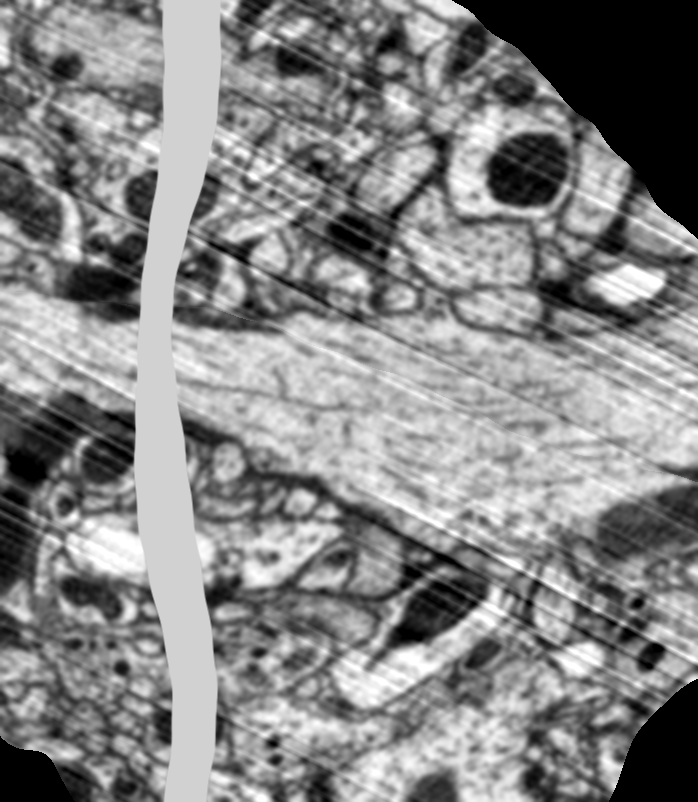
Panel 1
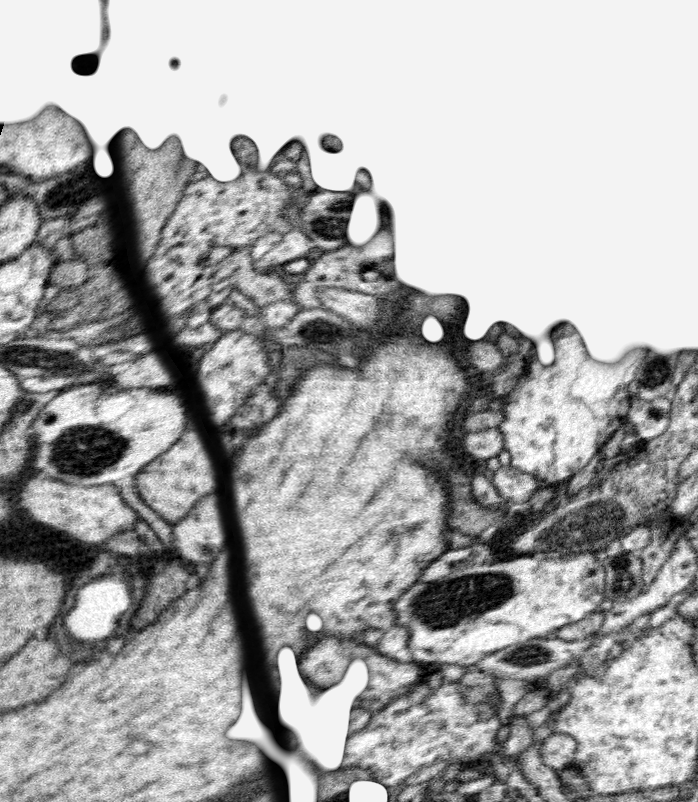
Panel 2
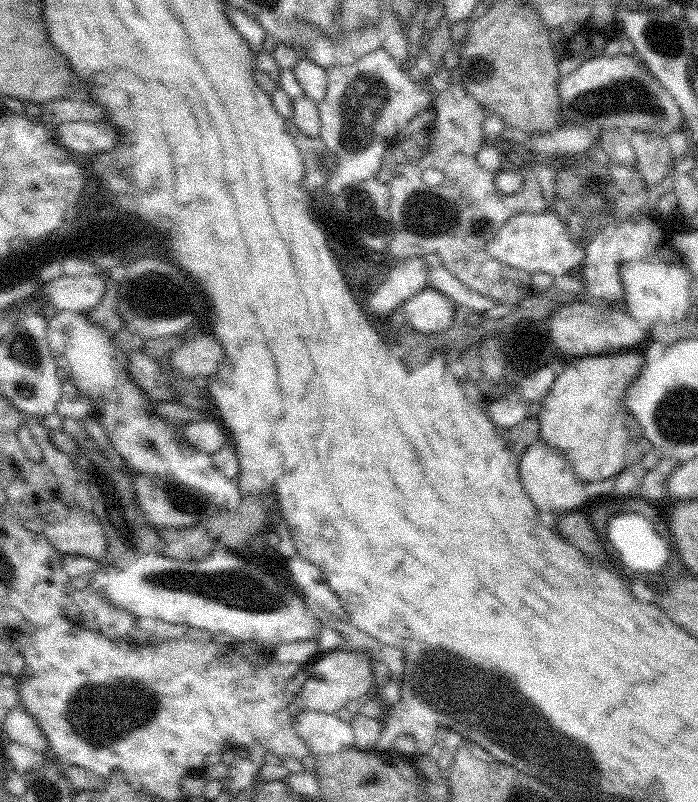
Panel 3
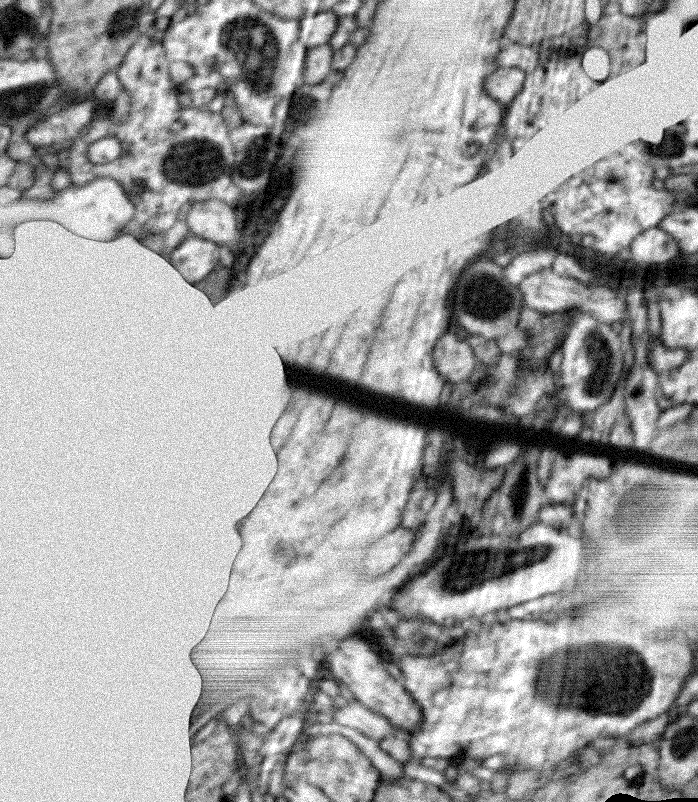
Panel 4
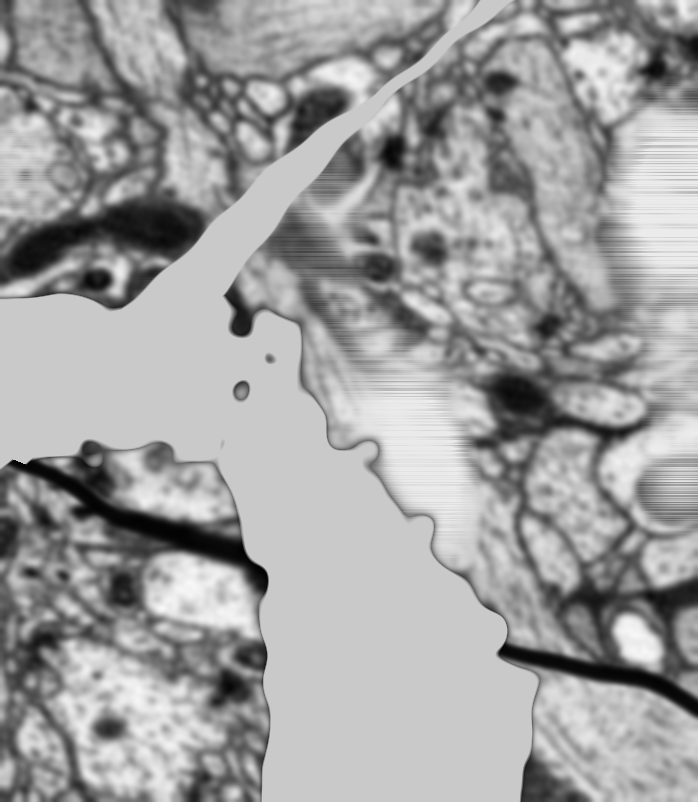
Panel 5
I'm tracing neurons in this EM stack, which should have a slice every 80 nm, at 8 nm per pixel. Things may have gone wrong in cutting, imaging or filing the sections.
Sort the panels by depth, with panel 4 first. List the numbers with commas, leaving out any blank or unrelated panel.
4, 3, 1, 5, 2

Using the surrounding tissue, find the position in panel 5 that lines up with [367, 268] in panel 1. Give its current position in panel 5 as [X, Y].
[494, 422]

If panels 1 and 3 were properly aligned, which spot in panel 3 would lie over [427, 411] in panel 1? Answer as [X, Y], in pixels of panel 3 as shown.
[397, 464]

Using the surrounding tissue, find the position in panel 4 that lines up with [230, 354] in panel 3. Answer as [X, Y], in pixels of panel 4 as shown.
[419, 353]

